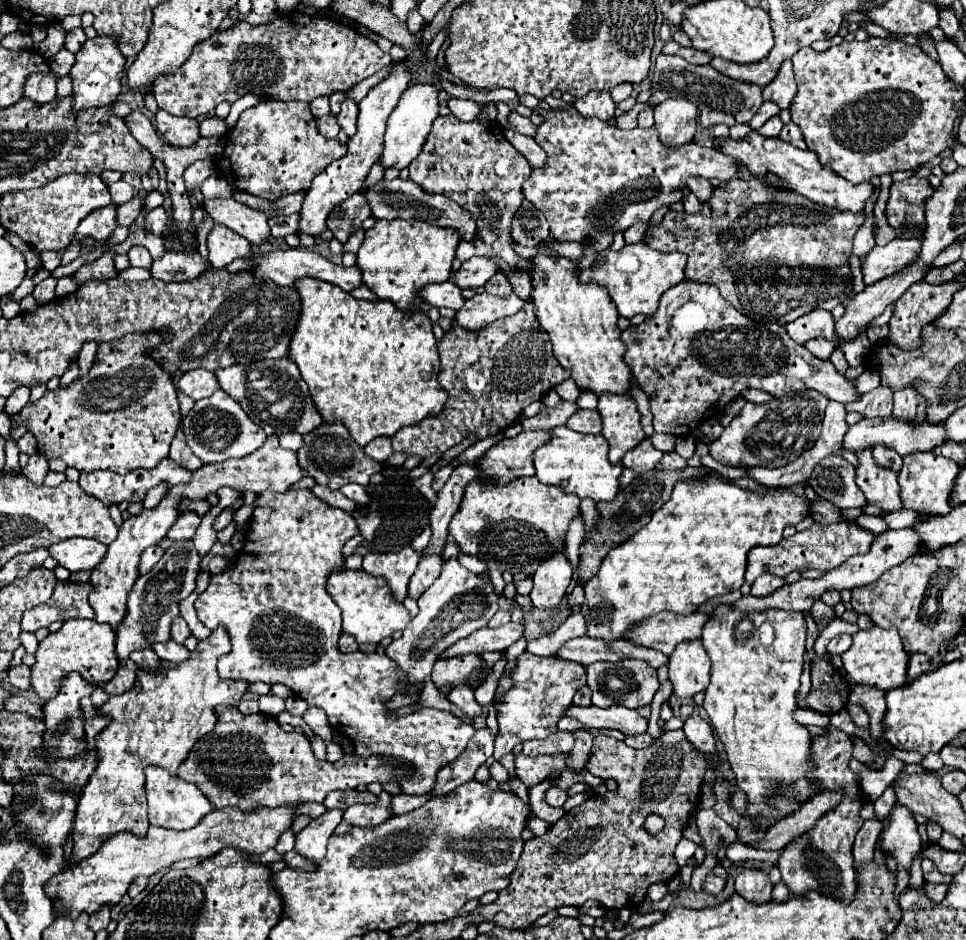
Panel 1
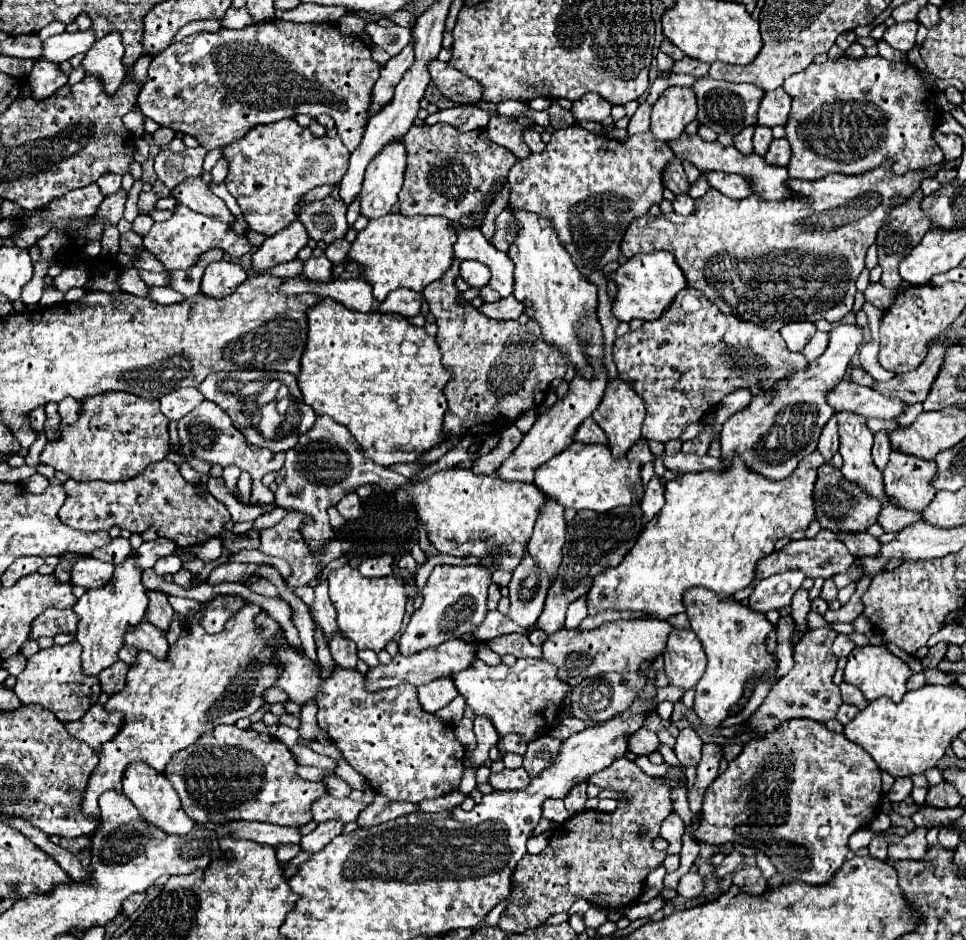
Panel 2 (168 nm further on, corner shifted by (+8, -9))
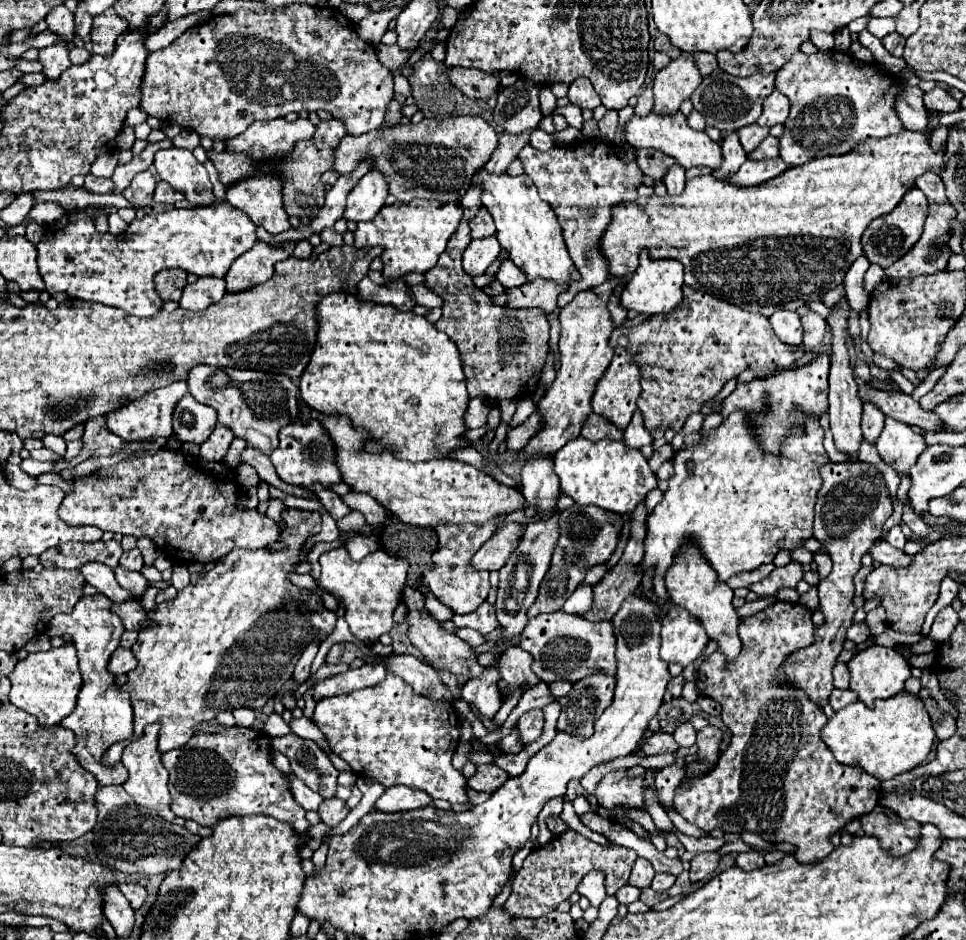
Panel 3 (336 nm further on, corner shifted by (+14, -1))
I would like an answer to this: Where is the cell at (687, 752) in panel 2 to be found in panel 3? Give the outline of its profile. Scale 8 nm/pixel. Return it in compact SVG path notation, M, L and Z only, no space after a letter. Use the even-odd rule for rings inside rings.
M680 723L674 731L674 739L680 747L690 747L696 743L696 729L690 723Z

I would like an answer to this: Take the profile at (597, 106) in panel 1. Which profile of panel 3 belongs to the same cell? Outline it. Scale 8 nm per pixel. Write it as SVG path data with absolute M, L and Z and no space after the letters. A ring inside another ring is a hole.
M578 77L572 85L570 85L570 91L568 91L568 97L574 105L578 105L580 109L596 109L600 105L600 97L598 93L594 91L592 83L584 77Z

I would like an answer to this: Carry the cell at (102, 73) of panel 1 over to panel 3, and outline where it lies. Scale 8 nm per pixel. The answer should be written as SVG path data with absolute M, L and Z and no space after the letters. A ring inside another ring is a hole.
M110 7L108 11L94 17L92 23L92 51L98 55L108 55L116 47L116 39L128 29L126 19L116 15L116 11Z

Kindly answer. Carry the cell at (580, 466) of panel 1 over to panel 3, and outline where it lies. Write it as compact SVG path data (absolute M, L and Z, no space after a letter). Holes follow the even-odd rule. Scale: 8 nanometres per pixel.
M640 409L632 415L632 421L624 431L624 443L612 439L588 441L584 437L568 441L560 451L554 453L554 467L562 493L572 497L578 505L598 505L618 515L632 513L636 505L646 499L646 493L658 487L656 475L652 473L646 457L640 453L640 447L650 443L652 435L644 429Z

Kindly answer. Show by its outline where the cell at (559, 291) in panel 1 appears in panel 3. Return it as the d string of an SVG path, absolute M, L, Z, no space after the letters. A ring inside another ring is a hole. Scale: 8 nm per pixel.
M480 167L474 173L472 183L482 187L482 205L494 217L500 247L510 253L510 259L528 275L530 281L536 277L552 281L570 281L574 275L578 275L562 239L560 223L554 211L538 197L536 185L532 183L532 179L528 179L528 175L496 175Z

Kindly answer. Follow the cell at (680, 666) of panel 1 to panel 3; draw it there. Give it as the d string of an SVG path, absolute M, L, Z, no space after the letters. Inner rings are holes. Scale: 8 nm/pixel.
M674 605L662 619L662 649L660 655L668 663L690 665L708 645L708 635L684 607Z

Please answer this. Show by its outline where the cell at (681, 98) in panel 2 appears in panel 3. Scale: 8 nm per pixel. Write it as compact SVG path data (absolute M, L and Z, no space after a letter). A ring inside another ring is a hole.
M682 53L678 59L672 59L654 77L654 113L676 113L680 109L680 103L694 93L700 81L702 75L698 73L692 55Z

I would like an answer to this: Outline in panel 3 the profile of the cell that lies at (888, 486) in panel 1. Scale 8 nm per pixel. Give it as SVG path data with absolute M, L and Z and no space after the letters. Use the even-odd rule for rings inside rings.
M842 297L834 307L832 313L826 317L830 329L832 329L832 351L830 351L830 393L828 393L828 413L830 413L830 431L834 435L834 443L840 451L848 453L852 459L858 455L858 447L862 443L862 429L860 429L860 419L862 419L862 401L858 397L858 383L854 379L854 371L850 367L850 355L848 355L848 317L850 317L850 305L848 299Z

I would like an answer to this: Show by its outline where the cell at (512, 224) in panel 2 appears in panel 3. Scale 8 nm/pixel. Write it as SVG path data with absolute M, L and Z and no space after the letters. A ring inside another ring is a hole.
M484 207L478 211L478 215L468 225L470 225L472 239L482 239L482 237L496 233L494 219L492 219L492 215L488 215L488 209L484 209Z

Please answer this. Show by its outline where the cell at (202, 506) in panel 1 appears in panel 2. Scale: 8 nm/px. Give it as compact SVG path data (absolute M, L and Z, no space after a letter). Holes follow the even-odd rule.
M166 459L152 463L140 475L122 483L106 483L106 481L82 483L68 479L64 483L64 489L68 497L60 507L58 515L62 523L78 531L98 531L98 529L108 531L112 525L118 525L120 529L128 529L130 533L134 531L142 533L148 525L154 525L158 535L176 539L180 547L204 543L212 535L222 533L224 547L228 547L232 553L242 549L258 549L258 531L252 531L248 535L234 535L230 531L224 531L224 525L230 521L228 509L212 495L198 497L194 487L190 487L190 483L186 483L184 477L180 475L178 465Z

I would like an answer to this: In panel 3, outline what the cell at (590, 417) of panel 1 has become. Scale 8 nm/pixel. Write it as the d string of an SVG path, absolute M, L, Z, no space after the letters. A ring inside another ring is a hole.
M592 413L590 419L584 423L582 427L582 437L590 439L590 441L600 441L604 437L608 439L614 439L614 441L622 441L624 439L624 431L618 429L612 421L604 419L602 415L596 415Z

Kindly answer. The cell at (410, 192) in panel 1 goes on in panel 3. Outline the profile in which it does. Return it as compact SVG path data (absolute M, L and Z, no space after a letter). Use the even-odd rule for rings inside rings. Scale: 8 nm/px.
M506 259L506 261L502 263L502 267L498 269L496 277L498 277L498 281L500 281L506 289L520 287L520 285L524 285L524 283L528 281L526 275L524 275L524 271L520 271L520 267L516 267L510 259Z

